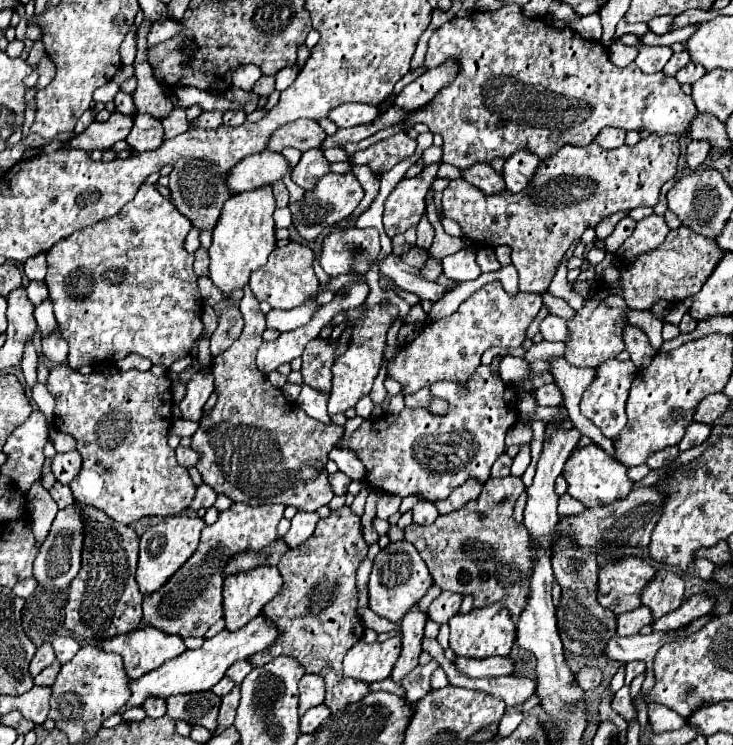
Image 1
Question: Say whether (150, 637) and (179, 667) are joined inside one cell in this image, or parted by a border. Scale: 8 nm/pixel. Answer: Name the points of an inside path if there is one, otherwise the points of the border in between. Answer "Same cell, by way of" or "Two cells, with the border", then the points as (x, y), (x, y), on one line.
Two cells, with the border (130, 680), (139, 679), (139, 677), (151, 671), (156, 671), (159, 667), (163, 666), (163, 663), (183, 655), (188, 650)

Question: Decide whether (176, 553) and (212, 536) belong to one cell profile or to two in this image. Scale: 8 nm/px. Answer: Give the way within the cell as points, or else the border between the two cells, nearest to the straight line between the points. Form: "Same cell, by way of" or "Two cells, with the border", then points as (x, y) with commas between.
Two cells, with the border (159, 589), (197, 550), (200, 543), (200, 534), (206, 525)

